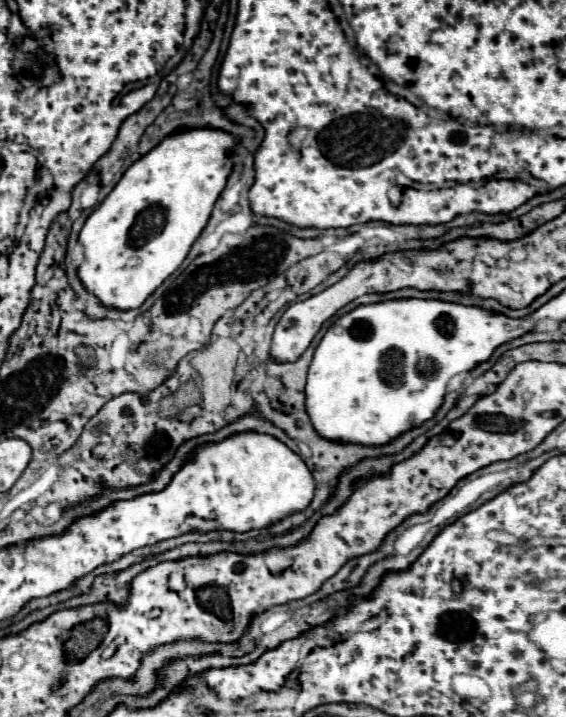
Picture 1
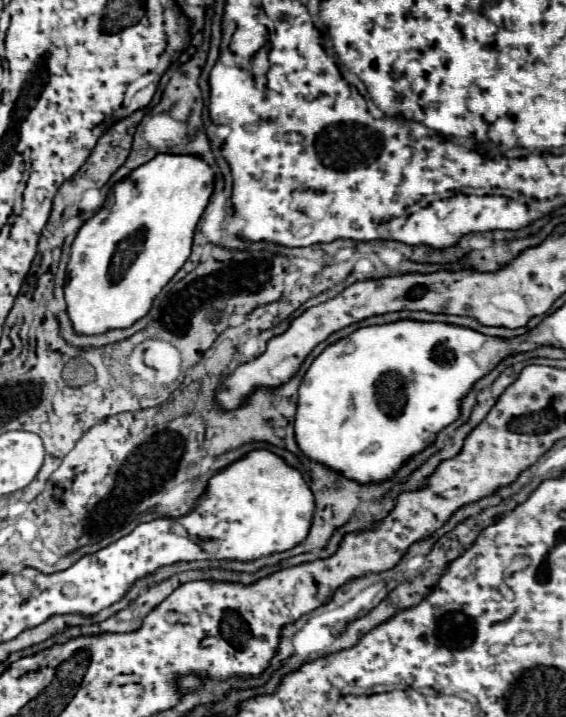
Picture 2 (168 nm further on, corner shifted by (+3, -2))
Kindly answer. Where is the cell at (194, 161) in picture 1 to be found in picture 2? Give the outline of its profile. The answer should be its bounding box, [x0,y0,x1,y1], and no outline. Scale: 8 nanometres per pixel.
[65,153,215,335]

